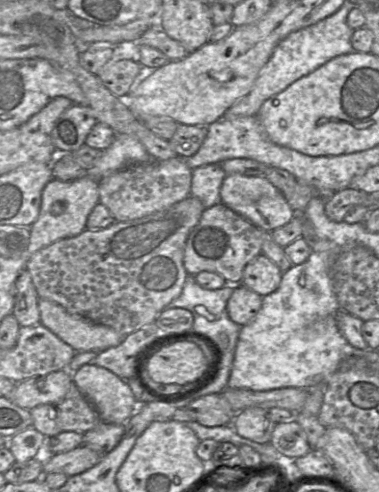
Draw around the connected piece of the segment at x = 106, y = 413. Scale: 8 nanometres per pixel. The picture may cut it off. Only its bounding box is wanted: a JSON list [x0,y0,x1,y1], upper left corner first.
[72,364,138,424]

